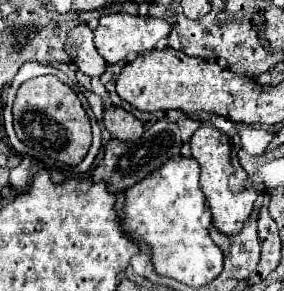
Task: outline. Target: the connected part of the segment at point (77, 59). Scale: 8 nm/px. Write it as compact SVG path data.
M81 24L73 28L65 38L65 52L71 62L87 76L101 76L107 68L107 62L99 56L93 44L93 32Z

